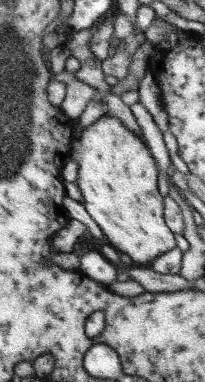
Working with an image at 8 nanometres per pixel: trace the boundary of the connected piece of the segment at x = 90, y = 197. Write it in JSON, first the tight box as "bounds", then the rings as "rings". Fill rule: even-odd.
{"bounds":[69,115,177,267],"rings":[[[103,115],[83,129],[79,138],[72,139],[69,159],[78,162],[76,184],[84,199],[83,206],[89,217],[98,223],[113,248],[126,253],[135,265],[149,267],[154,259],[177,247],[174,232],[164,219],[164,197],[158,191],[157,162],[146,142],[134,135],[128,127],[124,127],[120,119]]]}

